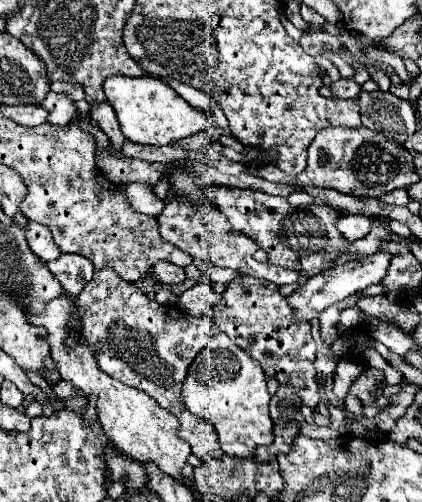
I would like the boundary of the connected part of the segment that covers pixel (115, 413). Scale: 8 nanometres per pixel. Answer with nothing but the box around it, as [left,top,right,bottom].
[26,293,190,483]

